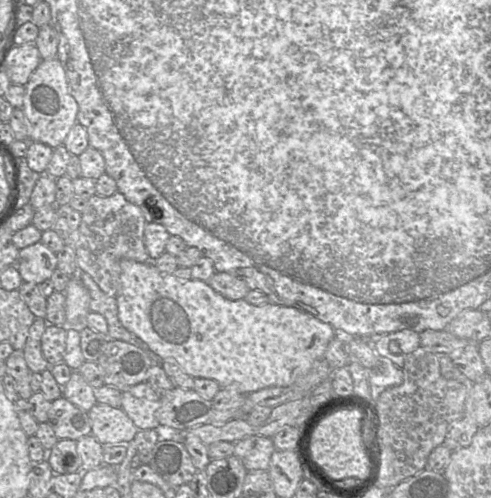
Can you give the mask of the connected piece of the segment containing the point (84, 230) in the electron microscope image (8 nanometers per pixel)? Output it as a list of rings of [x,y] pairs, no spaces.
[[[119,191],[110,196],[95,194],[90,197],[87,206],[81,212],[75,243],[78,270],[87,273],[101,290],[116,298],[120,284],[120,261],[150,261],[145,246],[146,223],[140,208]]]

